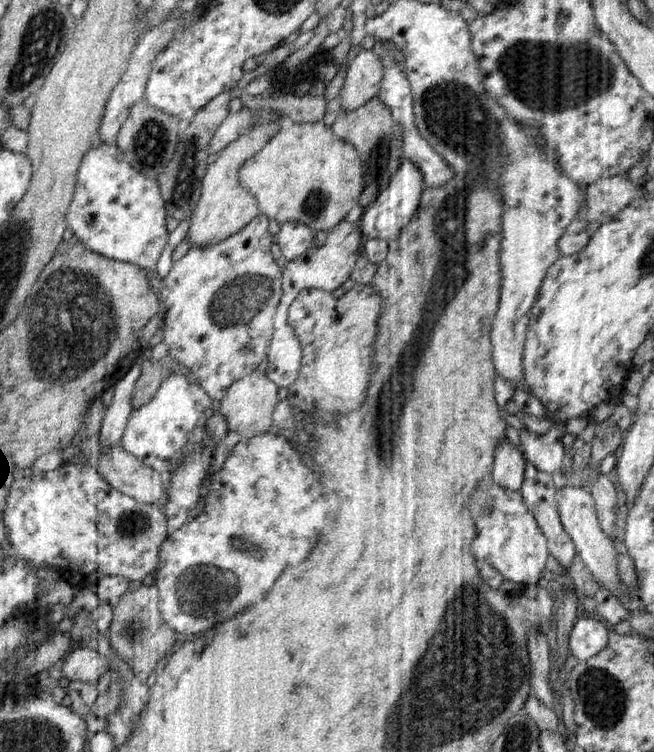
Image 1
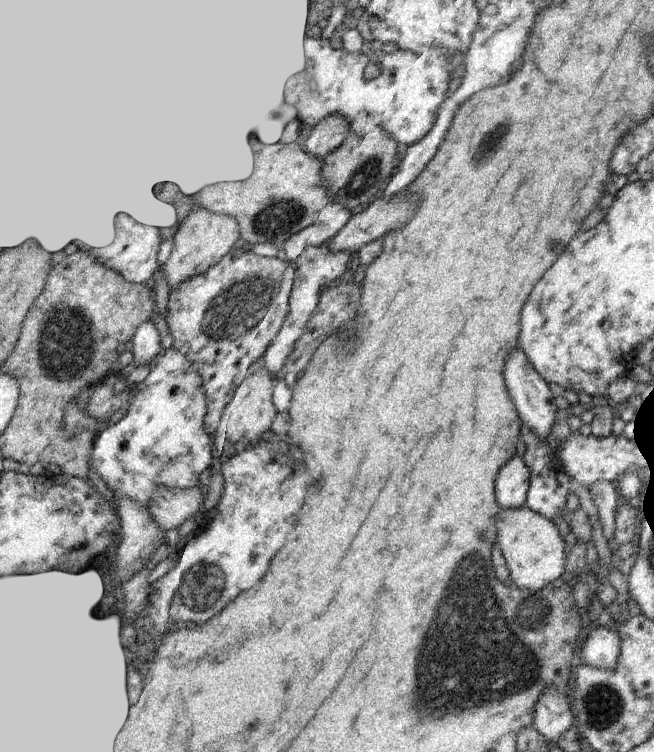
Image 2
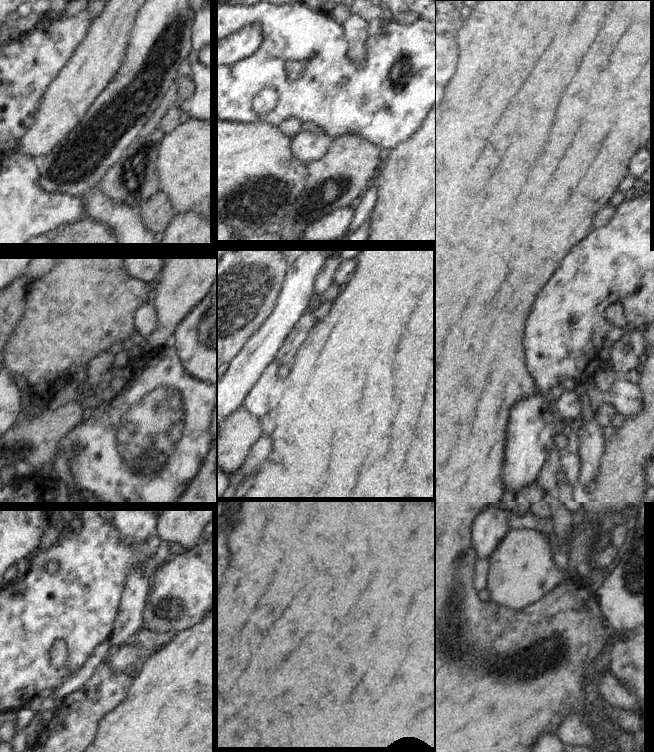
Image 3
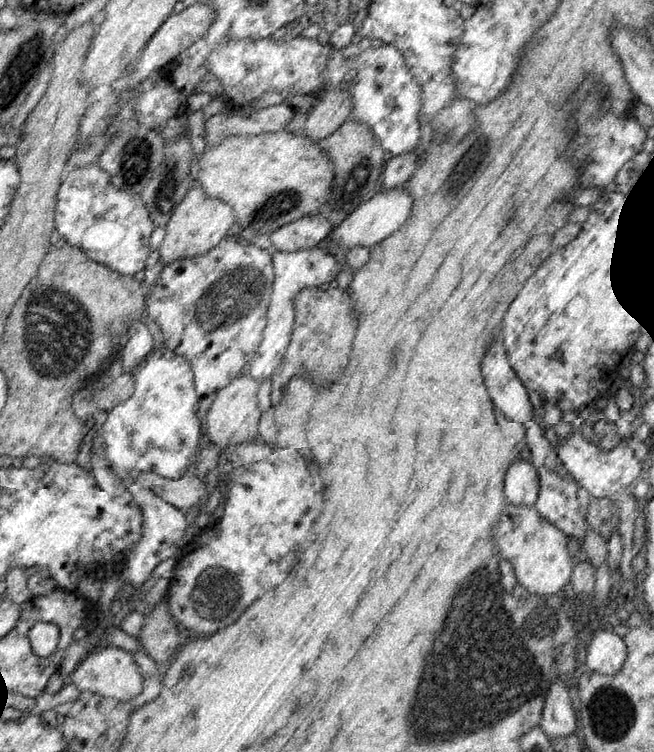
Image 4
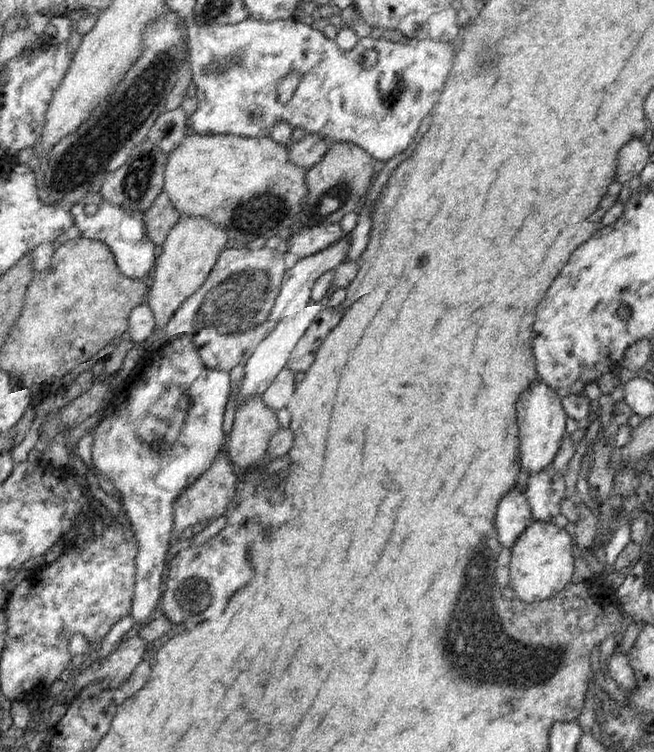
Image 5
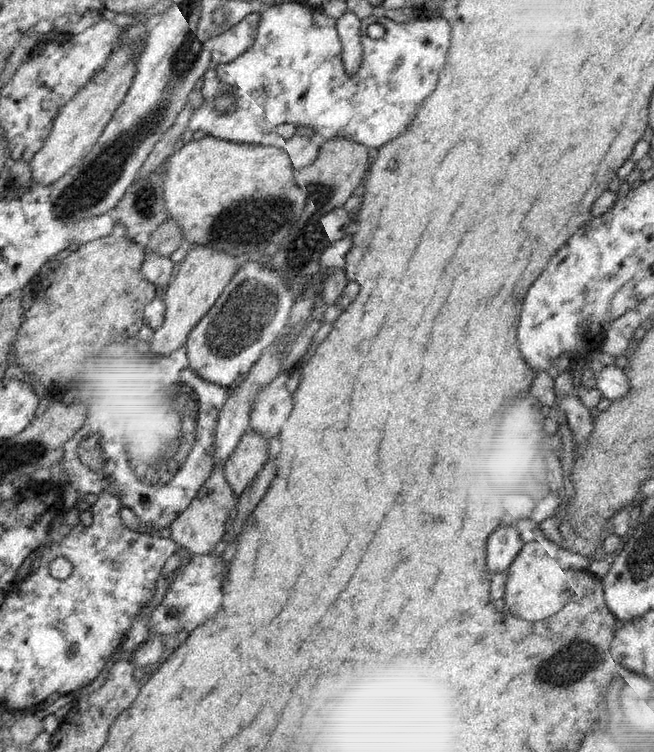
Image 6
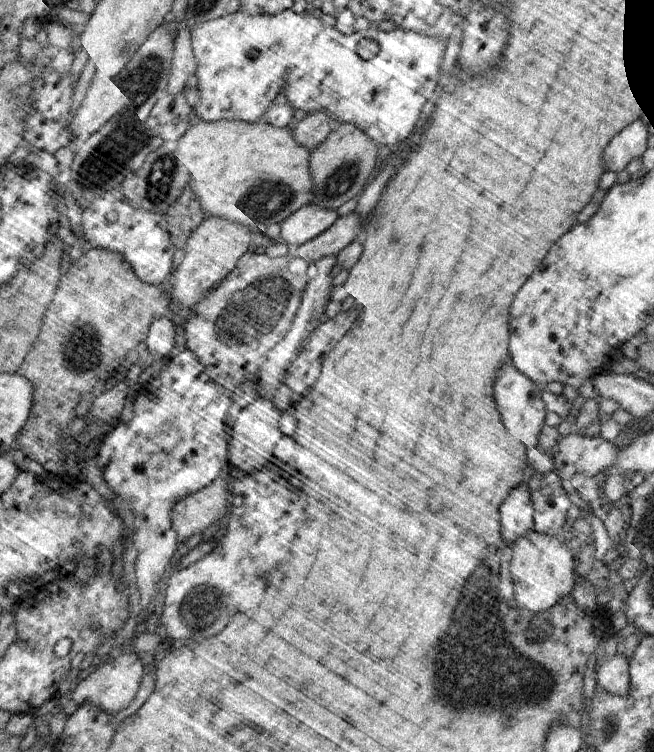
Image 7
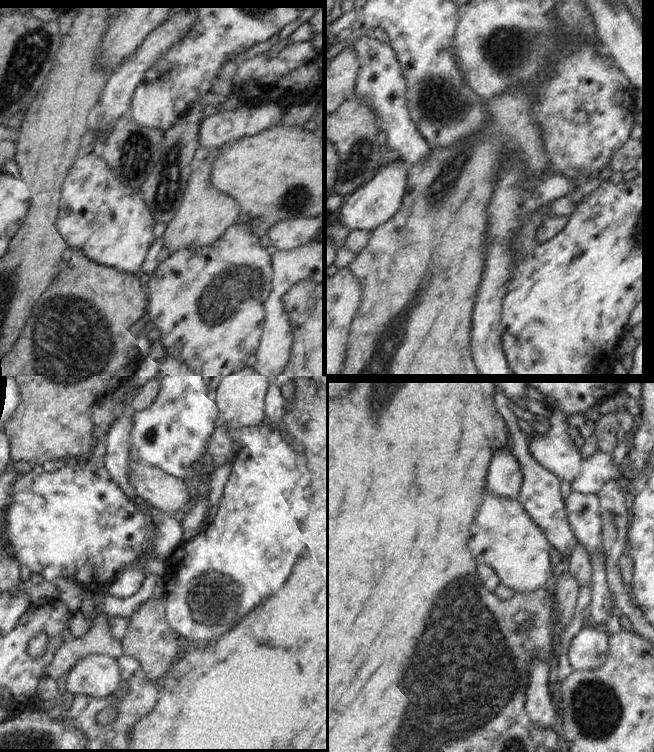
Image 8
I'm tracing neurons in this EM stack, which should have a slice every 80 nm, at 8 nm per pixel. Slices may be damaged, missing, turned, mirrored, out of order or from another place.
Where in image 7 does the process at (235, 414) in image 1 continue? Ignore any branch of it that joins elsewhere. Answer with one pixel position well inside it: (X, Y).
(256, 430)

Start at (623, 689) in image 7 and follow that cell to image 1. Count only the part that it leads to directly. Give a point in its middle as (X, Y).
(589, 637)

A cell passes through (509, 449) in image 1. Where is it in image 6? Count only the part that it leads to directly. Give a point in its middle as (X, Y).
(505, 544)

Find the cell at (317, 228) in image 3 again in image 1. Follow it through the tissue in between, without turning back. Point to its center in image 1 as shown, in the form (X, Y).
(295, 240)

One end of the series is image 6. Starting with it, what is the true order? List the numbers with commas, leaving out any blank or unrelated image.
6, 3, 5, 7, 2, 4, 8, 1

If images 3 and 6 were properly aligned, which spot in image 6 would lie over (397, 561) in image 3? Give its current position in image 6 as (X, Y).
(407, 578)

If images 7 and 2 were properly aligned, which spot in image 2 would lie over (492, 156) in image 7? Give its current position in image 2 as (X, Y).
(507, 157)

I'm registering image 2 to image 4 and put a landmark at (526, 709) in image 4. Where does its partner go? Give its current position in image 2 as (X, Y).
(517, 701)

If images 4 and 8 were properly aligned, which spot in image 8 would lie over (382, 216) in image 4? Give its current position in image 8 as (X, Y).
(377, 204)

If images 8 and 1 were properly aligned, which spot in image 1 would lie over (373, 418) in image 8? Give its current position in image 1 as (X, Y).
(382, 424)

